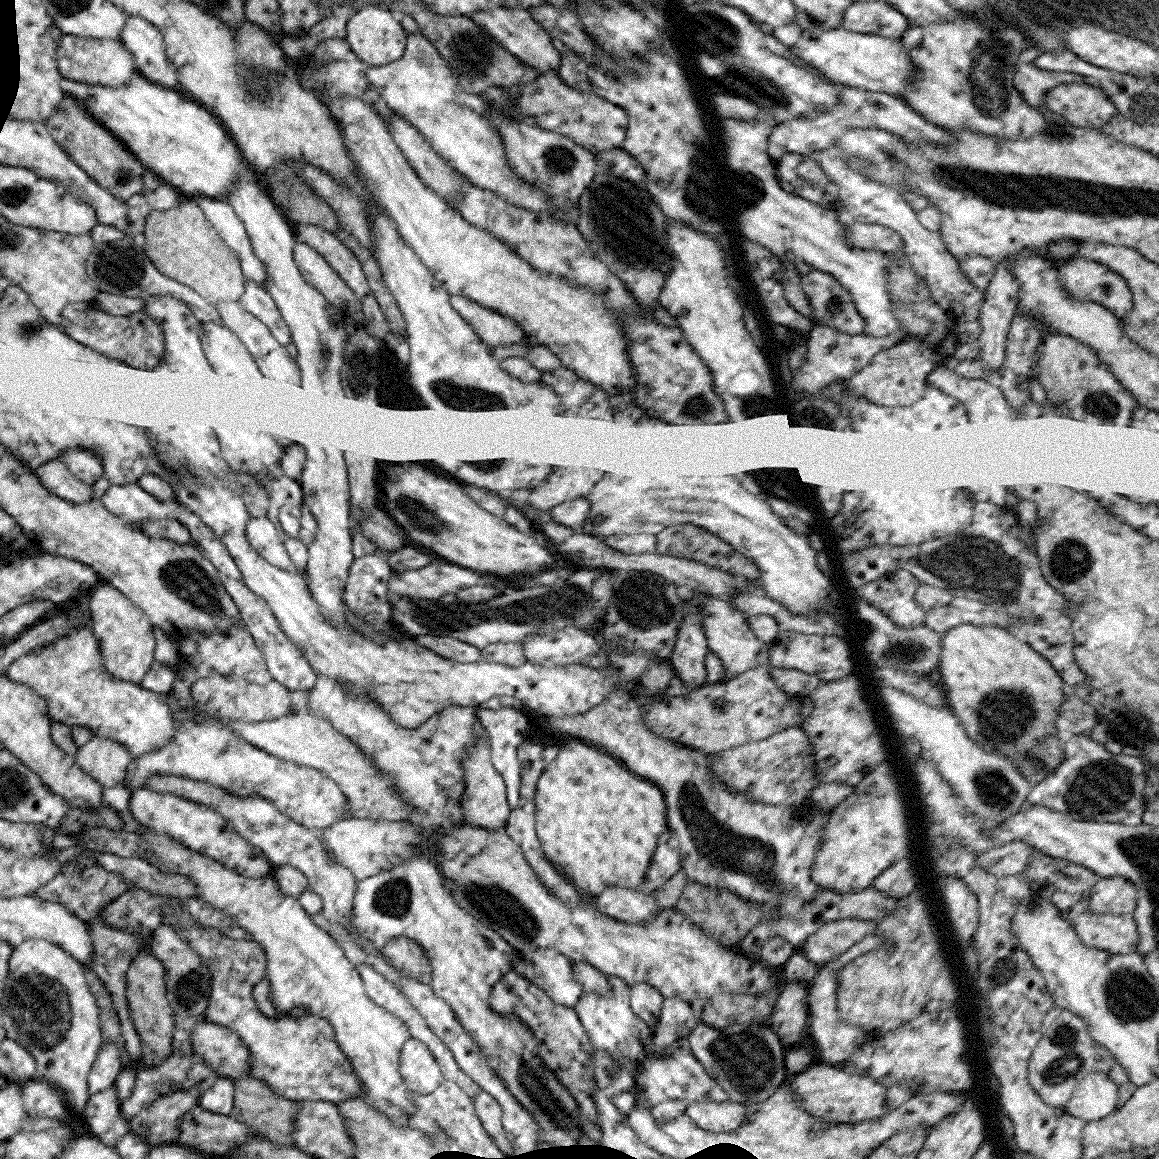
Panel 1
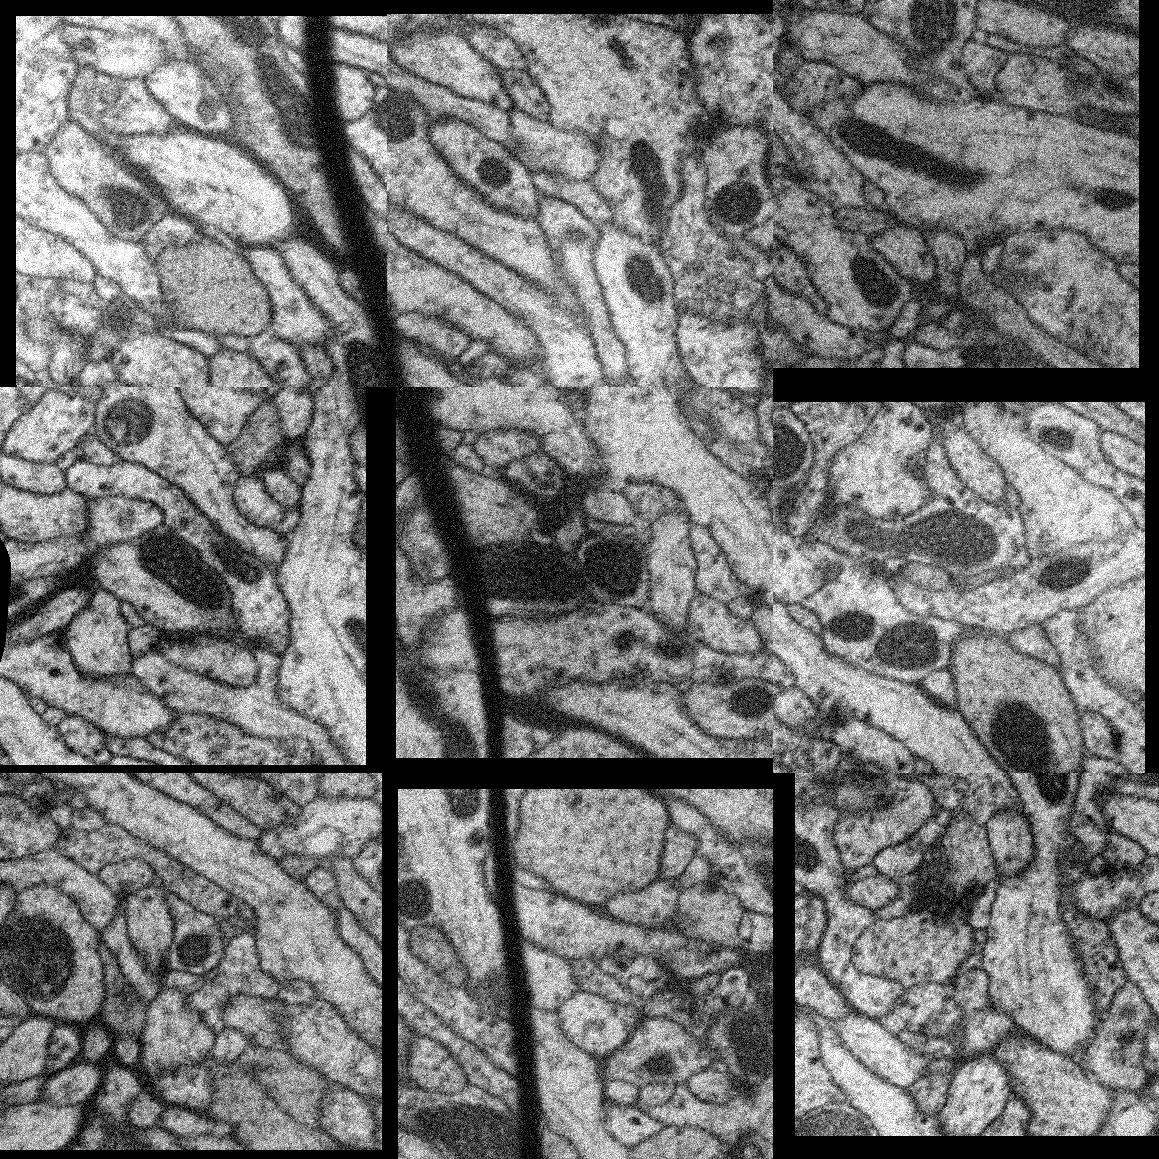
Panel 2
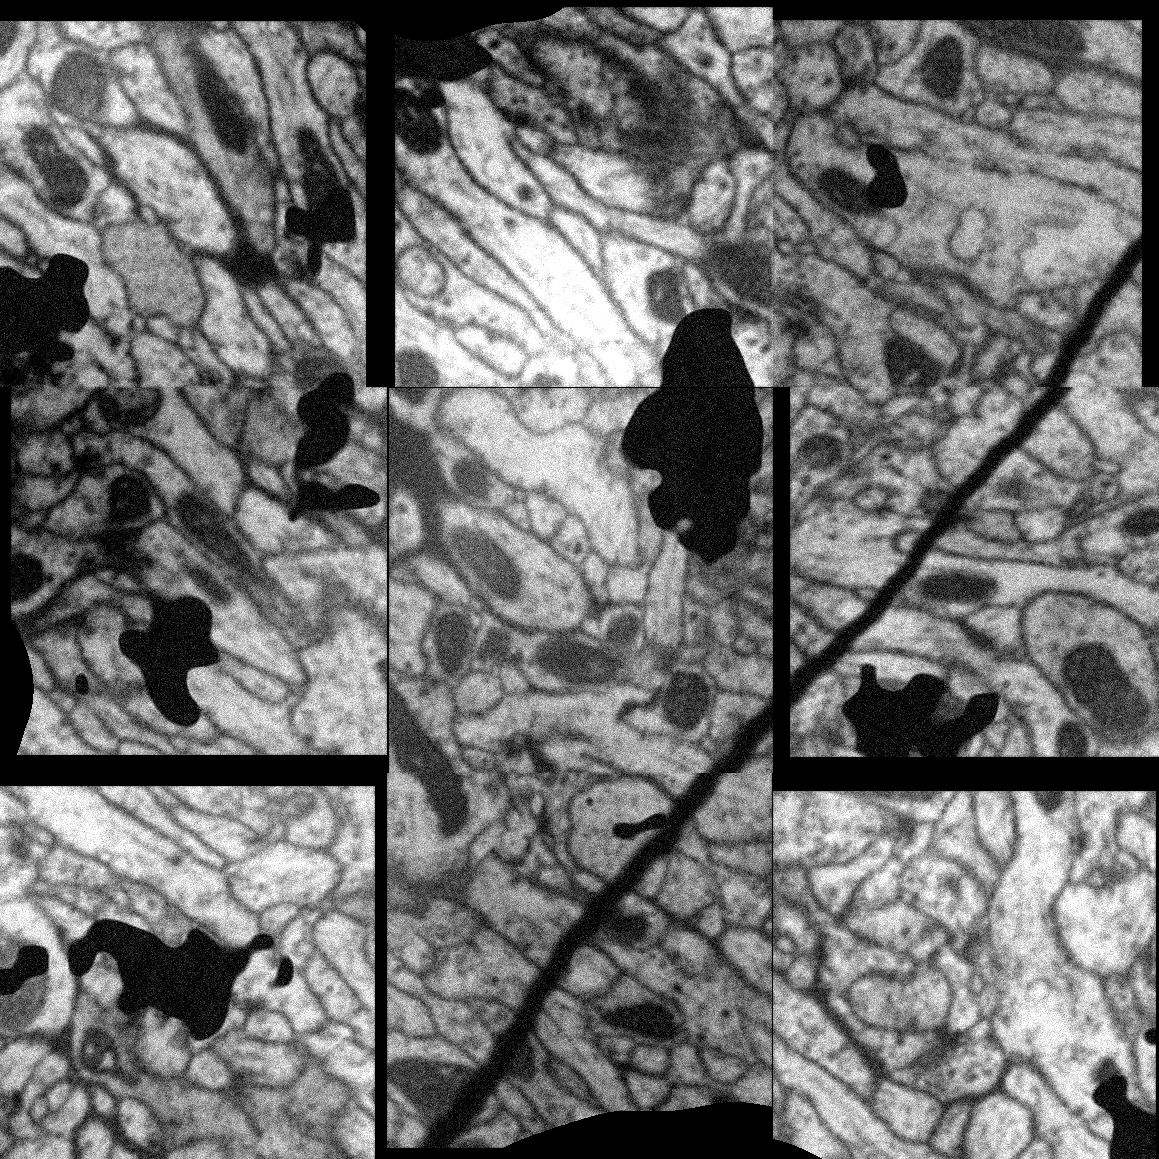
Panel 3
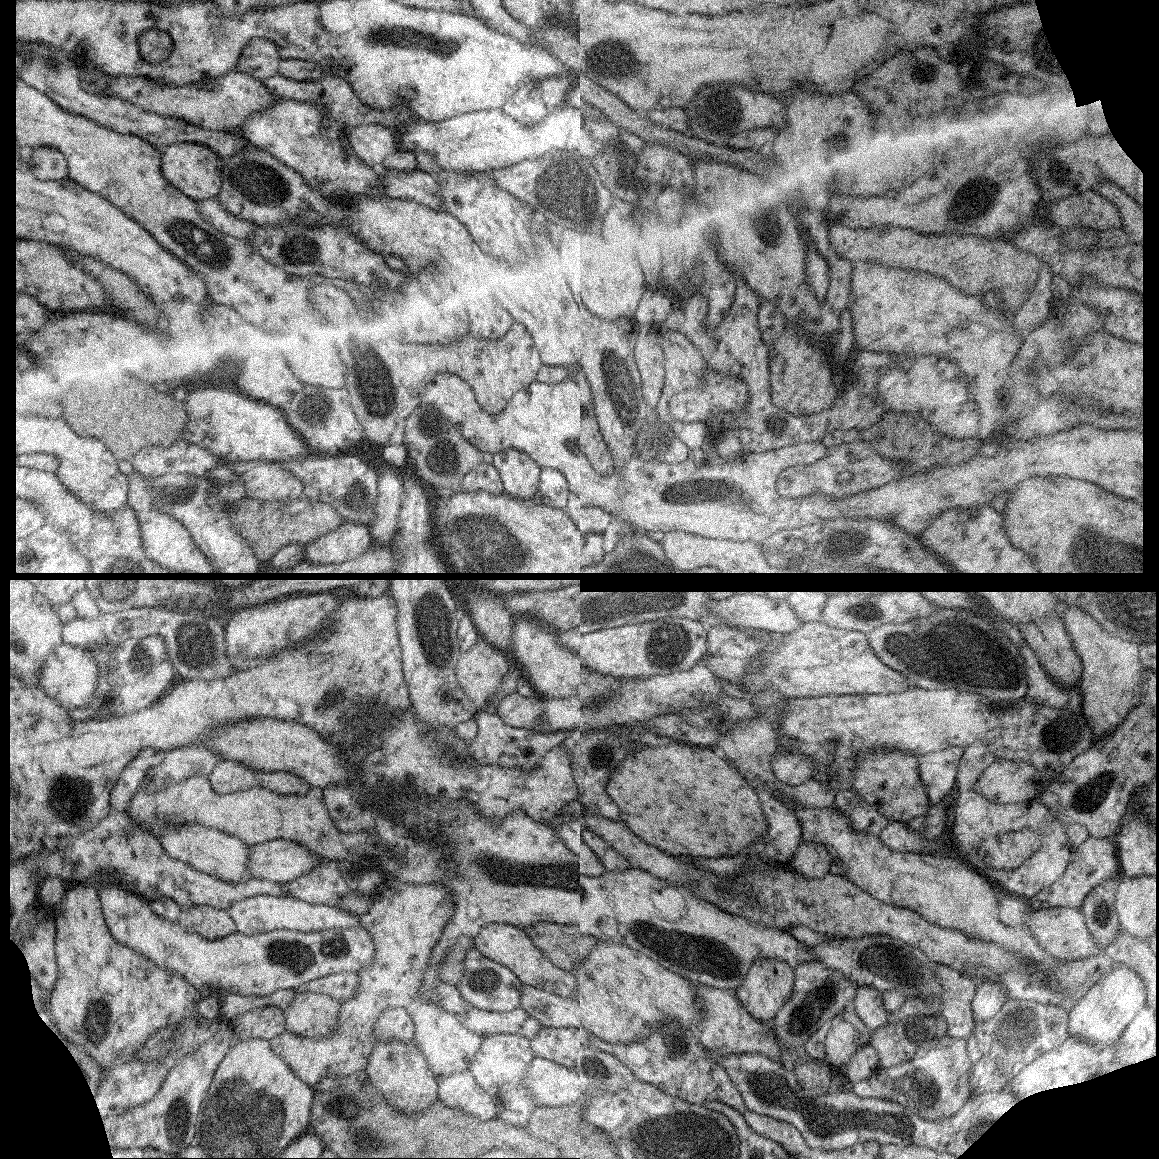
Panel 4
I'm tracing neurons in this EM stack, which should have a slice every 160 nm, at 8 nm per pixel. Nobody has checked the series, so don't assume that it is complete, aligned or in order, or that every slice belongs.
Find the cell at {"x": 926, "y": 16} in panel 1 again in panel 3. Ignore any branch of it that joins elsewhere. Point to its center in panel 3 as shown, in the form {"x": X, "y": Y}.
{"x": 894, "y": 32}

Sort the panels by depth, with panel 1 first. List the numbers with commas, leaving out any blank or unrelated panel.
1, 2, 3, 4

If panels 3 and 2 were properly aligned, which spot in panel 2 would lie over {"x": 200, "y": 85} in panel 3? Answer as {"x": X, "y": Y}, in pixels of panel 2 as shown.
{"x": 274, "y": 94}

